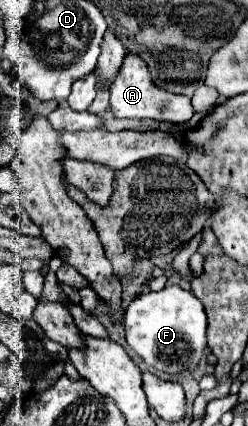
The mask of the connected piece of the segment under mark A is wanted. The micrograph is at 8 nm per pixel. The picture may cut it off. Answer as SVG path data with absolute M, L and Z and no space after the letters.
M126 55L124 63L116 75L116 81L110 87L110 109L118 119L126 119L126 117L144 119L146 117L146 119L168 121L168 123L186 123L194 115L194 107L188 97L166 93L166 91L154 87L154 83L150 83L148 67L138 55Z

